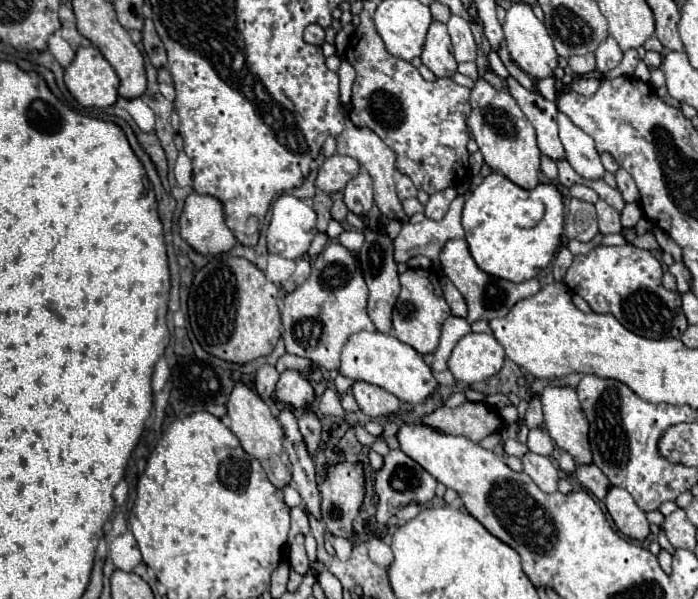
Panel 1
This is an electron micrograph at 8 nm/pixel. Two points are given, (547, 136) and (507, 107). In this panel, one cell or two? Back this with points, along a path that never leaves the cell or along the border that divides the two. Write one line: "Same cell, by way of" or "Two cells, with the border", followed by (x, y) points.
Two cells, with the border (506, 89), (513, 96), (519, 108), (522, 108), (523, 114), (531, 121), (533, 128), (535, 128), (537, 144), (542, 155)

